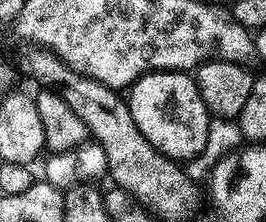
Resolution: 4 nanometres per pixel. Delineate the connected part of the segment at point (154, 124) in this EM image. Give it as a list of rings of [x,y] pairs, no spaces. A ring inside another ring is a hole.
[[[154,70],[128,87],[127,101],[139,132],[156,150],[174,160],[193,160],[203,152],[211,115],[199,96],[196,77],[179,70]]]

